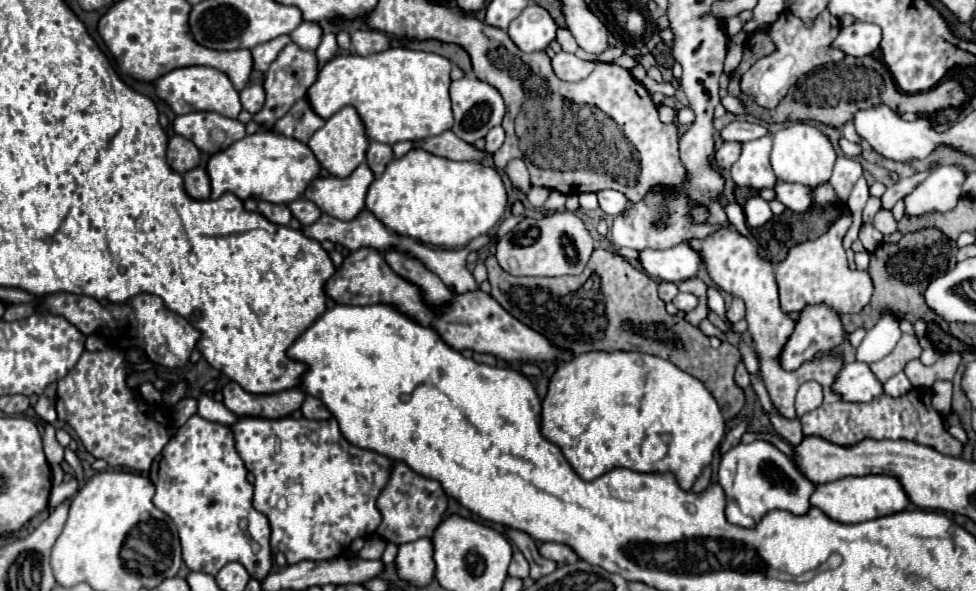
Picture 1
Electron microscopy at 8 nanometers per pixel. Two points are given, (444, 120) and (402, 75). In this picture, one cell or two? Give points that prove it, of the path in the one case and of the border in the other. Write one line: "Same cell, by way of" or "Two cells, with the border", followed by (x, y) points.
Same cell, by way of (435, 116), (418, 78)

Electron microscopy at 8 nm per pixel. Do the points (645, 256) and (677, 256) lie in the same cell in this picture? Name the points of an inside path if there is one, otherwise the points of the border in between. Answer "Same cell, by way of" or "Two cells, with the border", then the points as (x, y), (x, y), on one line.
Same cell, by way of (661, 261)

